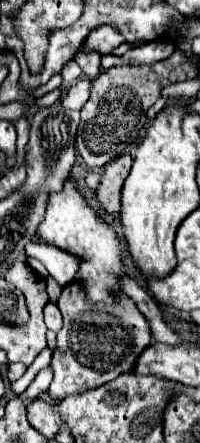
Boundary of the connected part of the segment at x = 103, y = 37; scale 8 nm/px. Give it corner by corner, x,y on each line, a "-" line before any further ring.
102,25
90,33
84,47
80,51
100,51
100,55
108,55
118,45
126,43
126,39
112,25

